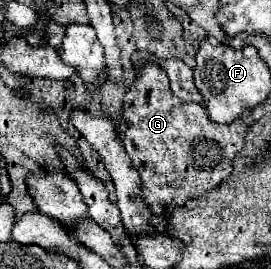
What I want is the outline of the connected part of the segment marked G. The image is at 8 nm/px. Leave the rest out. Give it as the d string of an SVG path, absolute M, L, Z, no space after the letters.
M146 64L144 68L140 68L138 76L134 78L134 84L130 84L130 90L122 98L122 114L118 118L122 144L142 180L140 198L152 208L152 216L164 218L170 218L176 208L180 208L192 198L204 196L208 190L220 186L222 180L230 176L232 160L242 150L248 128L248 112L230 124L214 124L208 120L208 114L202 104L182 102L180 98L176 98L170 90L166 72L158 64Z

